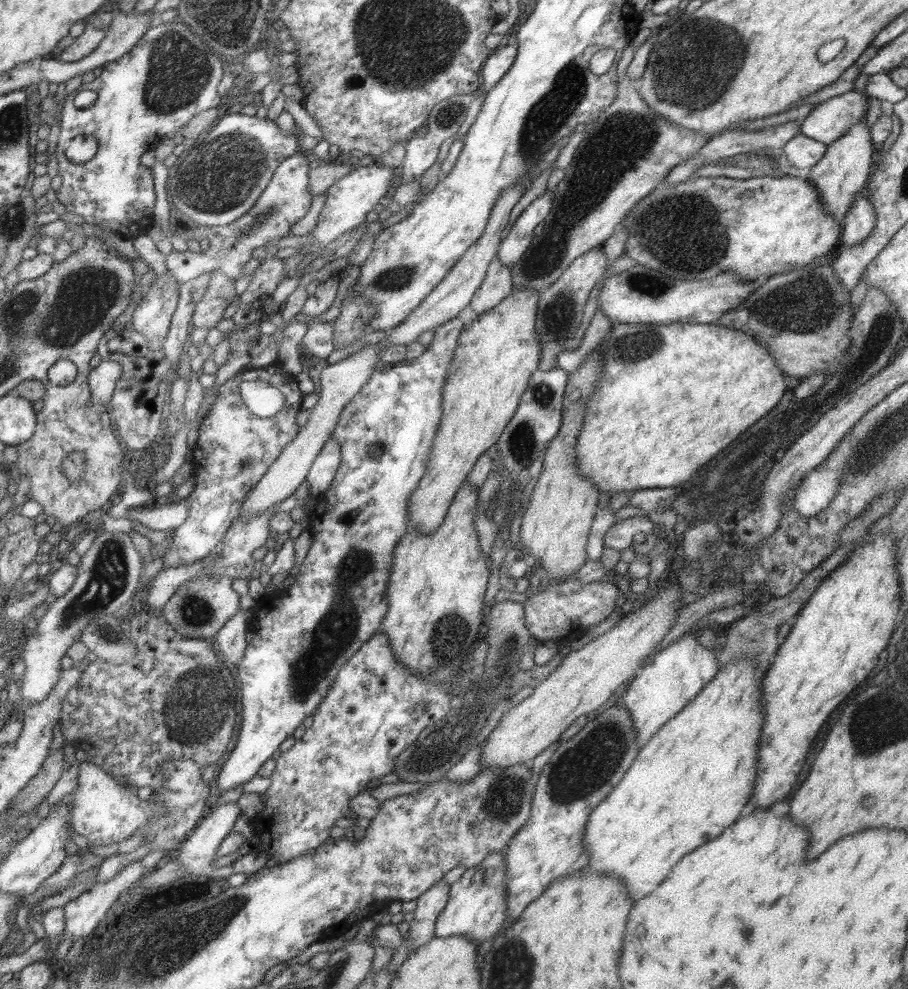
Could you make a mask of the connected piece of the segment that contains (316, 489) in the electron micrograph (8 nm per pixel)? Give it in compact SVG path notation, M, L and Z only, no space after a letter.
M332 436L323 448L316 454L304 480L309 485L308 494L311 498L319 496L328 490L336 470L339 468L339 445Z

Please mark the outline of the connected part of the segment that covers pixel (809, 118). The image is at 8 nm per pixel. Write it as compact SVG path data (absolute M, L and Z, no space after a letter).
M851 89L815 104L800 123L800 133L823 145L831 145L866 114L867 95Z

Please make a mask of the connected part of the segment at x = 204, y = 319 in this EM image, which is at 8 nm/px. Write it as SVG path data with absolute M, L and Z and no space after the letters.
M219 269L211 271L206 290L193 309L191 329L209 330L215 327L223 318L223 310L233 301L234 296L234 280L225 276Z

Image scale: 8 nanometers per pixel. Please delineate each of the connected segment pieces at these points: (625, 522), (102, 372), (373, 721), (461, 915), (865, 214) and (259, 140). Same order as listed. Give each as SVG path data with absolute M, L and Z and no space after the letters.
M633 516L619 520L611 525L603 536L603 544L611 550L625 550L629 546L635 546L632 540L637 532L648 533L655 529L655 525L647 517Z
M101 361L95 368L90 369L87 376L89 394L92 404L107 407L117 378L121 376L121 365L113 361Z
M375 631L340 667L330 689L312 715L312 725L277 758L269 778L271 784L264 792L263 810L251 819L254 834L259 840L255 851L263 852L269 859L275 858L277 866L303 854L311 854L317 846L325 844L330 838L329 828L334 820L352 815L349 810L351 796L366 790L370 780L389 774L395 766L395 757L415 742L423 728L445 718L450 700L457 694L457 686L449 688L427 683L405 670L405 666L392 656L385 634Z
M504 850L491 852L475 866L466 868L459 880L450 884L449 898L435 920L434 936L447 938L451 934L467 936L475 946L499 932L505 914L505 854Z
M860 192L853 200L847 213L846 220L841 224L839 245L855 245L860 243L873 232L877 220L871 202L866 193Z
M239 113L227 114L217 120L190 149L168 169L167 191L173 206L182 214L186 226L224 226L234 222L247 213L254 205L261 192L267 187L275 168L285 158L299 150L299 131L284 134L276 125L275 119L260 120L257 116Z

